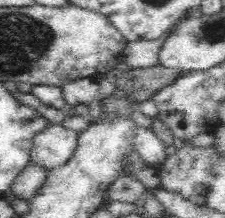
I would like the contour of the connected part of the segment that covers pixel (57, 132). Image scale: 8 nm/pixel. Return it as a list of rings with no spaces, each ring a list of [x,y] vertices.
[[[48,123],[46,129],[34,135],[30,161],[52,169],[65,163],[74,155],[79,134],[63,127],[62,123]]]

